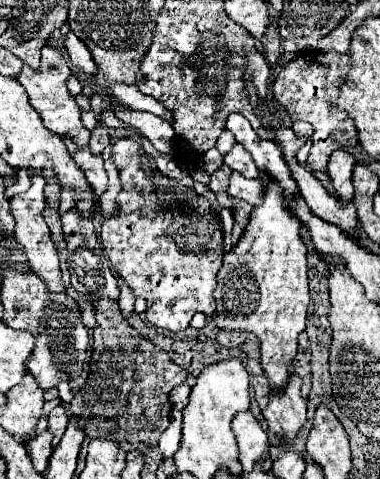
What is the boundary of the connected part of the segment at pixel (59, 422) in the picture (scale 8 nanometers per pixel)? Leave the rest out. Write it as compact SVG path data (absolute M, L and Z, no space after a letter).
M57 405L49 417L47 417L47 429L53 433L53 445L57 445L65 433L65 427L67 427L67 413L63 409L63 405Z

